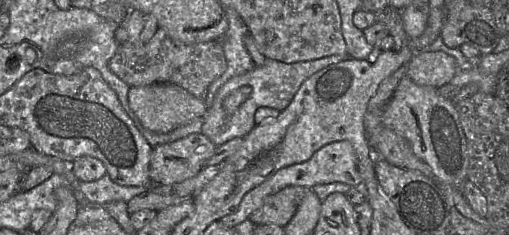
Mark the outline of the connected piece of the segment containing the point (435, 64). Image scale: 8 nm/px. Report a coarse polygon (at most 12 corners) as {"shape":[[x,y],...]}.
{"shape":[[443,51],[416,53],[406,76],[420,86],[440,88],[456,72]]}

